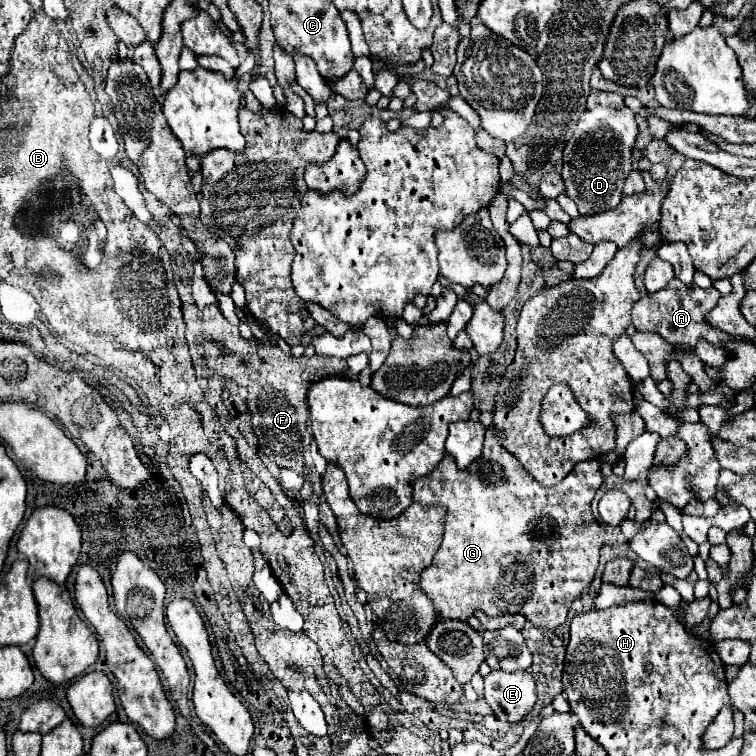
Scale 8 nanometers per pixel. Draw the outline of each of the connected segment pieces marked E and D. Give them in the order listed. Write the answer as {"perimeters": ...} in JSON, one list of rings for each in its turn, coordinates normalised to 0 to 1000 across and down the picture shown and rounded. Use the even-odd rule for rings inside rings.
{"perimeters":[[[[647,889],[642,894],[642,929],[668,955],[684,955],[708,931],[708,899],[700,889]]],[[[782,119],[776,143],[766,156],[758,183],[745,198],[745,241],[750,259],[763,270],[769,286],[808,278],[821,267],[827,235],[835,228],[835,198],[843,180],[840,151],[813,122]]]]}

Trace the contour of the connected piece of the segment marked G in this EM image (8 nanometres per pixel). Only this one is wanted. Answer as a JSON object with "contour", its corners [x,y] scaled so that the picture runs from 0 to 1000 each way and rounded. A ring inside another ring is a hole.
{"contour":[[[644,566],[639,603],[628,608],[628,614],[618,622],[607,622],[599,603],[589,601],[570,630],[560,630],[549,638],[546,664],[591,672],[586,720],[581,722],[573,746],[557,757],[554,775],[586,820],[615,823],[628,807],[639,807],[644,815],[673,810],[692,812],[713,831],[731,833],[750,820],[758,794],[782,772],[792,749],[792,725],[800,717],[800,706],[782,677],[782,661],[798,639],[795,611],[790,606],[766,611],[745,638],[718,646],[708,640],[687,608],[663,587],[665,579],[665,571]],[[687,743],[697,751],[687,751]]]}

